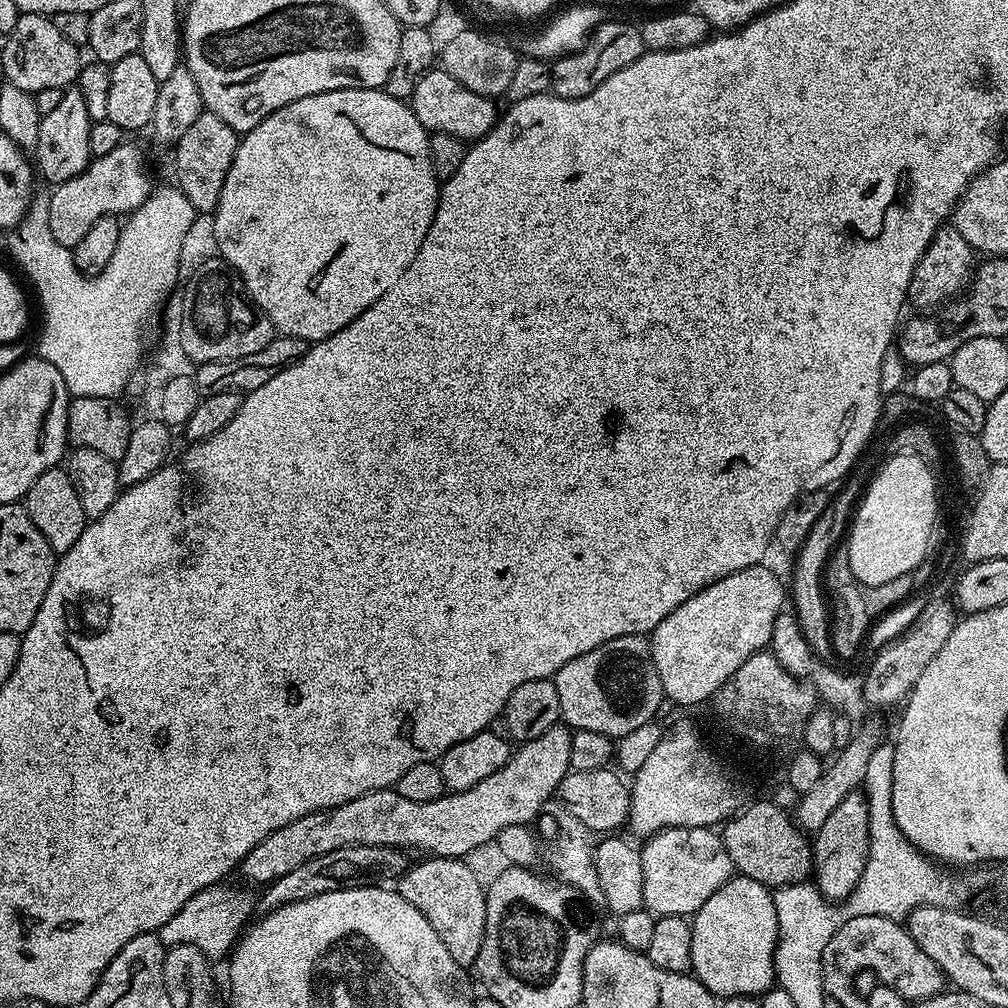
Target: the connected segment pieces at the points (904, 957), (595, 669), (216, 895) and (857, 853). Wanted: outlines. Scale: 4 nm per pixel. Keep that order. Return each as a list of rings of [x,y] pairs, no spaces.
[[[859,915],[840,926],[823,950],[822,964],[823,992],[832,992],[832,996],[844,992],[844,980],[848,980],[852,968],[858,972],[874,969],[881,983],[898,990],[908,1002],[939,995],[946,984],[941,969],[932,958],[922,953],[907,929],[899,921],[882,915]]]
[[[623,636],[614,638],[562,666],[555,674],[558,690],[560,719],[569,729],[575,731],[590,730],[611,738],[621,738],[633,733],[638,726],[643,726],[657,719],[656,711],[666,697],[658,670],[654,666],[652,645],[644,636]]]
[[[228,882],[211,884],[198,894],[194,894],[194,898],[190,898],[190,902],[186,902],[182,910],[178,910],[178,914],[174,914],[174,918],[170,918],[170,922],[166,922],[166,926],[160,928],[158,935],[165,949],[189,943],[190,946],[200,948],[202,954],[210,961],[223,961],[235,948],[236,941],[253,919],[252,908],[254,912],[254,896],[246,889],[231,888]]]
[[[863,791],[846,794],[842,802],[831,812],[830,818],[814,833],[812,845],[812,866],[814,886],[825,900],[839,902],[849,896],[866,870],[868,847],[870,846],[870,822],[868,821],[868,801]]]

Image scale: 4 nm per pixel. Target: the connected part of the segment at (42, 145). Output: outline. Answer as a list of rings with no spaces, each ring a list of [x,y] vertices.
[[[75,86],[65,88],[56,109],[41,116],[38,142],[34,149],[34,164],[39,175],[41,172],[49,180],[49,185],[55,186],[82,174],[82,170],[93,159],[90,150],[90,130],[93,123],[90,113],[86,111],[86,102],[80,89]]]

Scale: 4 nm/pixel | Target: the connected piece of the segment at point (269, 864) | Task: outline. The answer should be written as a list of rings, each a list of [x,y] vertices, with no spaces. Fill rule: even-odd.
[[[557,726],[546,730],[546,734],[538,734],[538,738],[525,740],[519,745],[520,748],[509,755],[506,766],[498,770],[498,774],[490,774],[490,778],[478,782],[465,792],[453,792],[439,796],[434,802],[410,802],[410,798],[402,798],[392,788],[383,788],[377,792],[368,792],[365,796],[354,798],[337,808],[328,808],[324,812],[306,814],[290,826],[282,826],[282,830],[274,830],[274,834],[267,836],[250,854],[240,862],[239,875],[253,880],[259,886],[267,886],[272,881],[282,878],[282,874],[290,874],[302,866],[302,862],[310,862],[318,854],[330,854],[339,848],[347,848],[354,844],[369,844],[375,848],[395,848],[397,850],[409,850],[424,852],[429,857],[450,856],[453,858],[467,857],[467,852],[480,848],[499,837],[502,830],[519,824],[528,826],[533,822],[536,811],[543,809],[556,795],[556,788],[562,782],[562,778],[571,769],[571,740],[573,733],[567,727]]]

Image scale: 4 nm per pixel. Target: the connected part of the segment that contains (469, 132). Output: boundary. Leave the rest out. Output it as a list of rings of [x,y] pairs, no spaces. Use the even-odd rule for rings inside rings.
[[[433,70],[424,75],[414,86],[410,101],[412,112],[418,122],[429,133],[445,132],[465,142],[475,142],[495,126],[498,119],[497,101],[491,96],[483,96],[474,90],[466,90],[451,74],[443,70]]]

